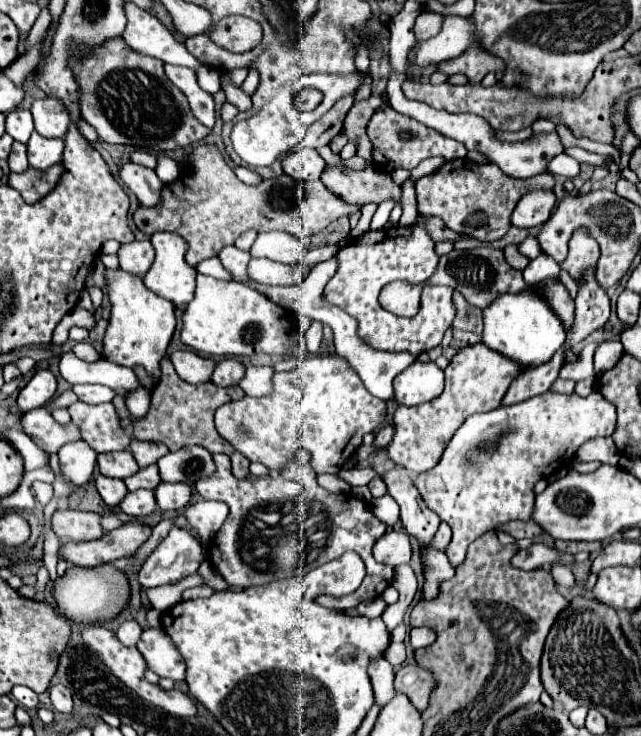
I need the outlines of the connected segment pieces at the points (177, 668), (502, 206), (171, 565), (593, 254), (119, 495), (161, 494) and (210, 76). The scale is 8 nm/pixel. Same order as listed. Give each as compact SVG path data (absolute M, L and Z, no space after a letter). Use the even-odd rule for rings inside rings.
M145 629L137 649L147 663L147 669L159 677L169 677L173 681L185 679L185 663L171 639L161 629Z
M455 159L415 183L417 209L421 215L441 217L445 225L459 235L469 235L479 241L495 241L501 239L511 227L511 211L525 191L551 189L553 185L555 181L551 173L541 173L523 181L505 175L495 163L479 165L469 159Z
M173 527L141 565L139 583L143 587L177 583L195 573L203 561L205 549L201 543L187 529Z
M577 229L569 241L569 255L561 263L561 269L565 269L581 287L581 281L585 281L585 271L597 265L599 255L601 251L597 241L585 229Z
M99 475L95 479L95 485L97 485L97 491L99 495L103 497L103 501L109 505L109 507L115 507L119 505L119 501L127 495L127 487L121 479L111 479L111 477L103 477Z
M159 483L155 489L155 499L159 509L177 511L187 507L191 499L191 487L185 483Z
M201 67L197 71L197 81L199 81L201 89L207 91L207 93L217 93L221 89L221 85L219 85L219 71L215 71L215 69Z

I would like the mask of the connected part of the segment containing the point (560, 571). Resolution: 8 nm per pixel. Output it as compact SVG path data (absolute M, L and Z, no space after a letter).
M553 565L551 567L551 575L553 575L555 583L559 583L559 585L565 585L565 587L573 587L575 585L575 577L573 577L571 569L565 567L565 565Z

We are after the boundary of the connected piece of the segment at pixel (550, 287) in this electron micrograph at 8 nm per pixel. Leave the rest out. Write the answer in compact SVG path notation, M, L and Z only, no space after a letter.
M545 281L545 283L541 285L541 289L543 289L543 293L545 293L549 305L553 307L553 311L561 317L563 325L569 327L571 321L573 321L575 303L573 303L573 299L569 297L567 289L565 289L559 281Z

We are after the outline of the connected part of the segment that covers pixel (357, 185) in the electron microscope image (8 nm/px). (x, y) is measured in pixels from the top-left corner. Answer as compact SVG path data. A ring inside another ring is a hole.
M327 167L321 175L321 181L325 183L325 187L331 193L337 193L337 197L341 197L341 201L345 201L345 203L379 205L387 199L401 203L399 185L387 173L379 173L373 167L369 167L365 171Z

